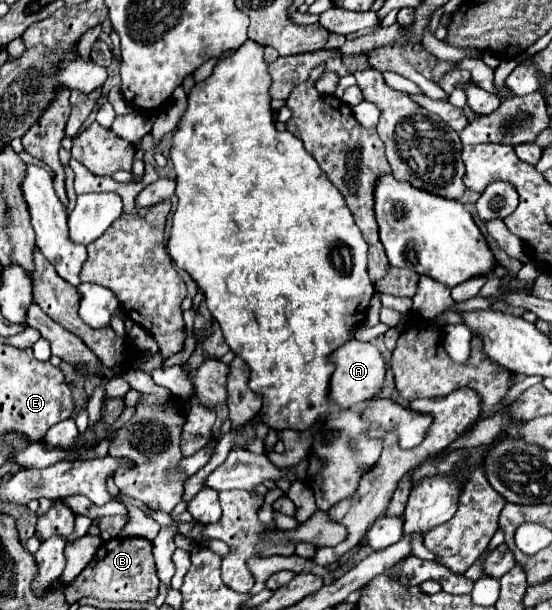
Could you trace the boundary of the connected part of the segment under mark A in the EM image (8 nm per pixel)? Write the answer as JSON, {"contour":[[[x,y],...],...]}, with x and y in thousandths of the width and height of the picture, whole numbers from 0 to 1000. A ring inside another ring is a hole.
{"contour":[[[639,554],[629,564],[621,564],[614,574],[607,574],[600,590],[611,597],[611,603],[600,620],[596,649],[621,669],[661,662],[665,656],[679,652],[697,630],[697,590],[694,580],[672,561],[650,561]]]}

